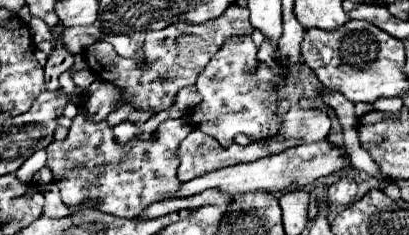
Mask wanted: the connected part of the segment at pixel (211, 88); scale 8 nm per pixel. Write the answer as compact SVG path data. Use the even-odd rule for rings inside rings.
M251 37L229 39L221 47L221 51L213 55L209 65L197 79L197 91L203 95L203 103L191 109L189 113L191 127L211 135L223 147L231 145L237 133L245 133L253 139L273 137L279 131L283 115L287 113L289 105L311 109L313 103L319 101L317 93L319 79L317 75L313 75L313 71L305 67L305 63L285 67L285 71L287 71L285 79L271 75L271 67L257 61L257 47L251 41ZM243 65L249 65L249 69L243 69Z

